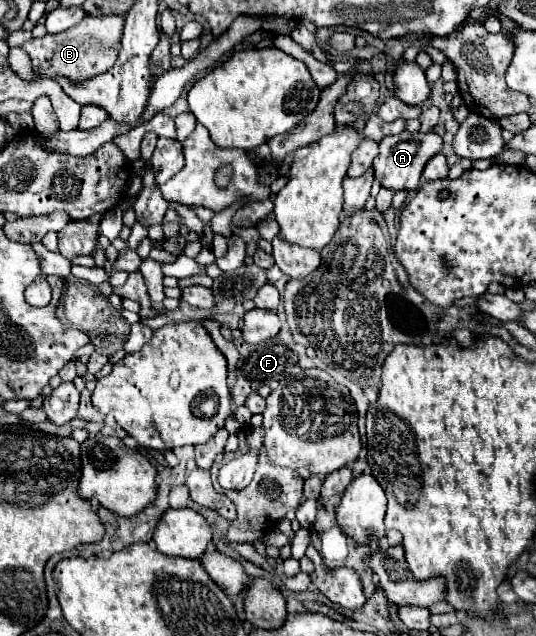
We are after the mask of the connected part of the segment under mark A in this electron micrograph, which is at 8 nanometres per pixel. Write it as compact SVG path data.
M401 131L399 135L391 135L391 137L383 137L379 143L379 155L373 159L373 173L375 179L381 183L381 187L397 193L397 191L417 191L419 189L419 179L423 173L425 163L437 153L441 151L443 139L437 133L409 133L409 131Z

